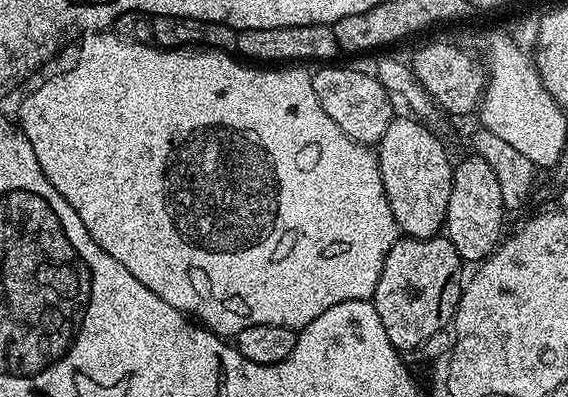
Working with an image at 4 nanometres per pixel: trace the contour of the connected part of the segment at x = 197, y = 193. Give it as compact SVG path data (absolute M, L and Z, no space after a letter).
M112 32L86 34L80 39L80 46L81 51L77 54L77 63L70 70L65 70L62 74L47 79L42 86L35 87L34 85L28 91L29 101L25 102L22 107L23 116L19 125L27 136L31 148L35 148L35 160L39 160L39 168L43 168L43 176L47 176L47 180L53 185L55 192L59 192L63 196L63 200L67 200L67 204L71 204L71 208L75 208L79 220L83 220L83 228L87 228L87 232L91 232L95 244L99 244L99 248L103 248L103 252L107 252L107 256L119 260L119 264L123 264L123 268L127 268L127 272L131 272L131 276L135 276L135 280L139 280L139 284L147 284L147 288L151 288L151 292L155 292L155 296L159 296L159 300L167 300L167 304L171 304L171 308L180 310L182 314L196 320L206 330L211 330L222 336L236 336L239 332L243 332L243 328L251 328L251 324L279 324L286 326L291 331L300 332L307 324L311 324L311 320L315 320L315 316L323 316L323 312L327 312L327 308L331 308L335 304L343 304L347 300L372 299L375 288L379 284L379 272L383 272L383 264L387 260L387 252L391 252L391 248L399 237L395 216L391 216L391 208L387 204L387 196L383 192L383 180L379 172L376 153L366 143L356 142L353 138L349 138L347 132L343 132L343 128L339 128L339 124L335 124L335 120L331 120L331 116L327 116L327 112L323 112L323 108L315 96L312 73L308 69L258 68L256 65L246 64L228 53L225 53L226 55L220 54L222 51L217 48L178 48L175 50L158 48L156 50L156 45L125 42Z

